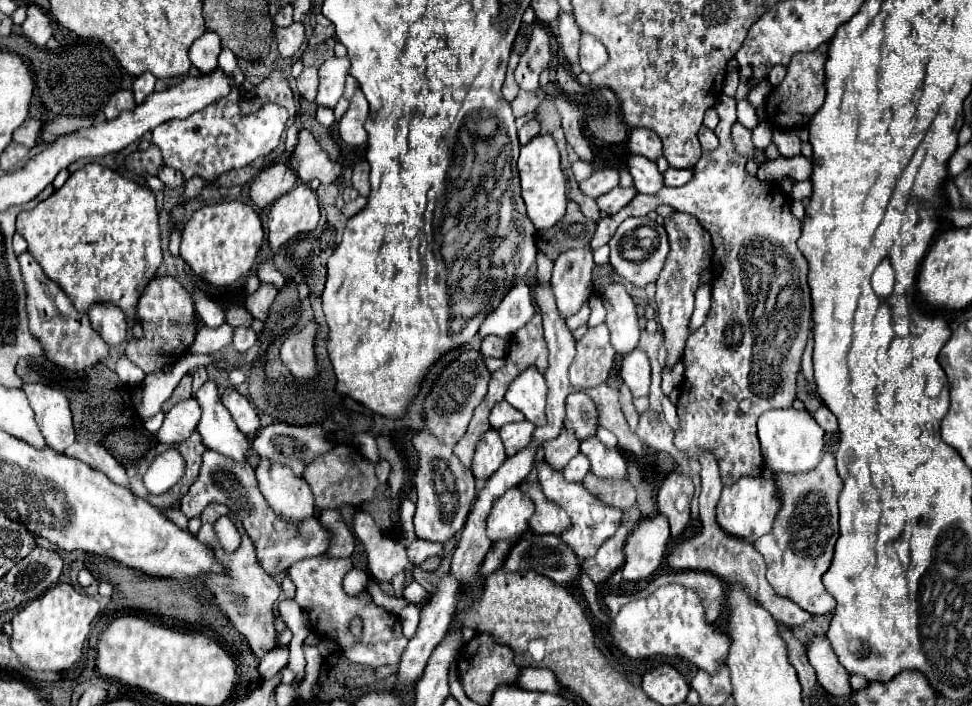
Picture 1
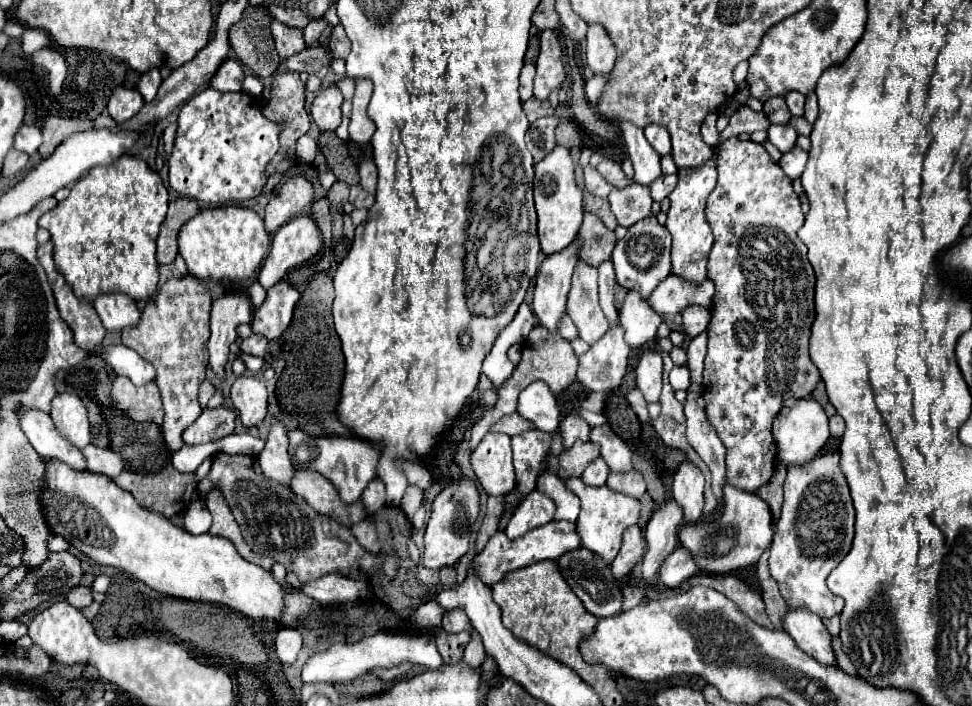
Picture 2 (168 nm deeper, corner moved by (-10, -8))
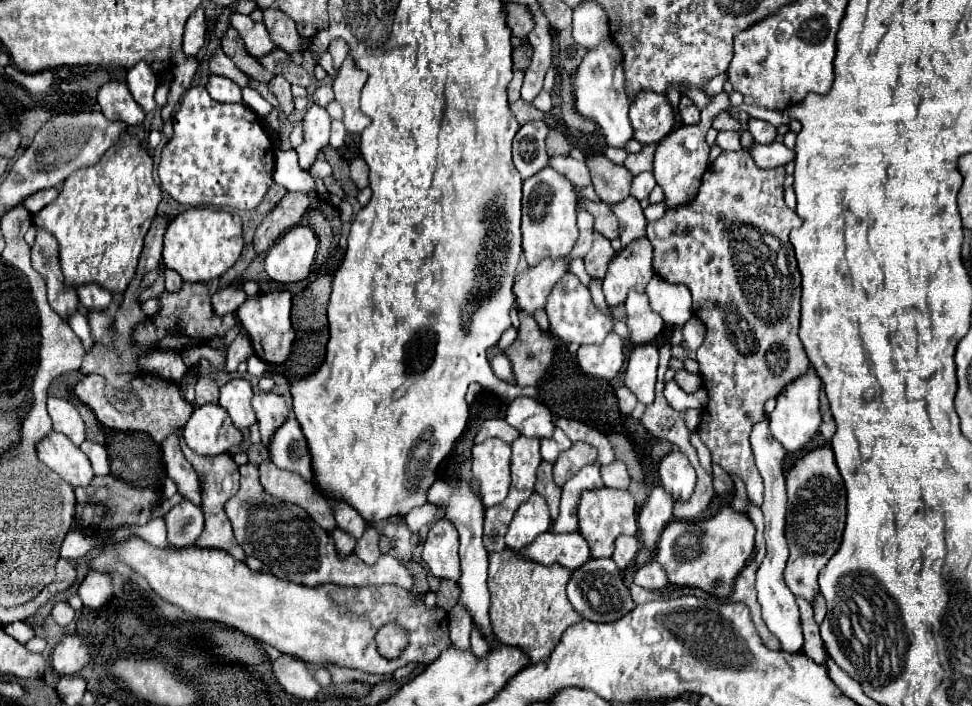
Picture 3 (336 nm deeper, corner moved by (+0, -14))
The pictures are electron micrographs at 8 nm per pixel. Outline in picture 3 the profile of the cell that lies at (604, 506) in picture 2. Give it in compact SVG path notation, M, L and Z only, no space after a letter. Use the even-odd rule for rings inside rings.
M595 489L583 491L579 499L579 531L587 539L593 557L611 557L613 543L621 533L637 535L637 517L635 517L635 499L629 491L621 489Z

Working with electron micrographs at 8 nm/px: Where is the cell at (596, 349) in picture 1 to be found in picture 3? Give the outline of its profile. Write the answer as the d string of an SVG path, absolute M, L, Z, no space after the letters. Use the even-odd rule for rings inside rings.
M609 333L599 345L581 345L577 361L583 373L613 379L623 367L623 339L617 333Z

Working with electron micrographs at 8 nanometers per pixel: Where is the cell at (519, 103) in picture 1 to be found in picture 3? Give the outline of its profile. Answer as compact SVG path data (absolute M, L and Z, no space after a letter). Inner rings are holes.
M523 99L511 103L511 111L515 113L519 125L529 123L529 121L541 121L541 119L543 119L543 111L535 109L533 103L527 103L527 101L523 101Z

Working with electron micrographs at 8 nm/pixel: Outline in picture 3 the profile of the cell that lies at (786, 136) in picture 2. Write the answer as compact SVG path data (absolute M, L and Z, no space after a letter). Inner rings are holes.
M749 119L749 123L747 123L749 127L749 131L751 131L751 135L753 135L753 139L757 141L757 143L773 143L775 141L775 135L777 135L777 129L771 125L771 123L767 123L767 121L759 121L759 119Z

